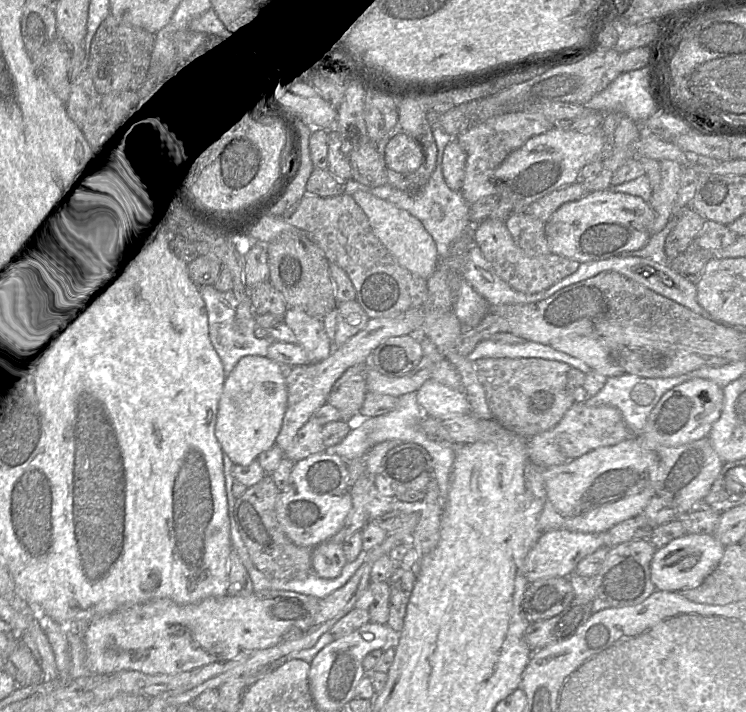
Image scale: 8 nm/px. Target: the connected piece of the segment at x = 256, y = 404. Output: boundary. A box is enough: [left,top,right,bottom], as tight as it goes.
[215,356,287,465]

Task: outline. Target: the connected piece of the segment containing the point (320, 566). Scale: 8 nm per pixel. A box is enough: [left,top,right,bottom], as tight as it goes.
[311,540,346,578]

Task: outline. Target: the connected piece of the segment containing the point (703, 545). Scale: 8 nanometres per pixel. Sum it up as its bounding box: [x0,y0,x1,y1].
[650,534,725,591]

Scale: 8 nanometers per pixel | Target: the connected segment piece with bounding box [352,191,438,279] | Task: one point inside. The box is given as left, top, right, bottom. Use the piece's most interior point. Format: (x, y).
(405, 238)

